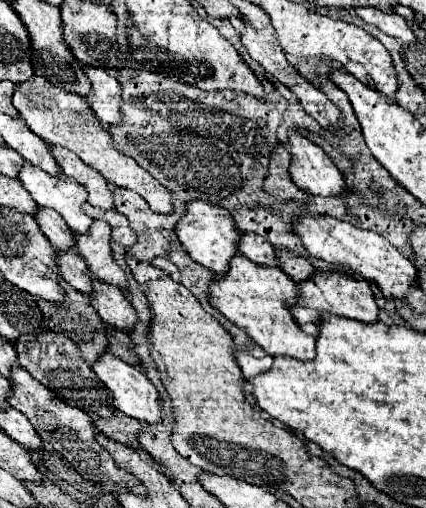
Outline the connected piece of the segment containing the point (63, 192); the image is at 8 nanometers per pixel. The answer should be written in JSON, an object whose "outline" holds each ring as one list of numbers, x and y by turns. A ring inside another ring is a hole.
{"outline":[[25,163,19,173,19,181,37,201,37,205,55,209,75,233,83,235,93,225,93,219,83,211,83,203,87,203,87,191,75,179,65,179,65,175,53,177,31,163]]}

